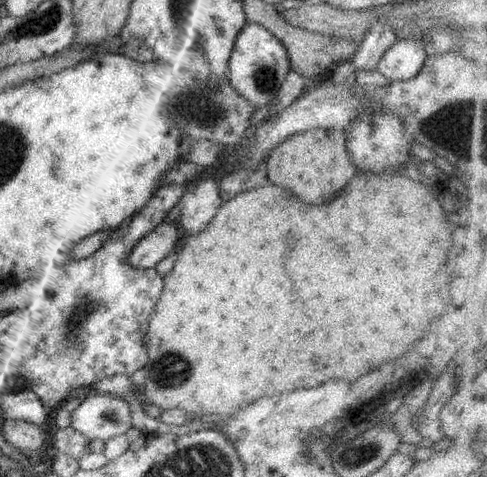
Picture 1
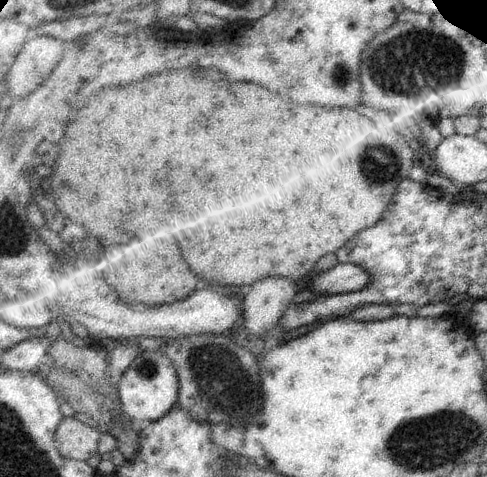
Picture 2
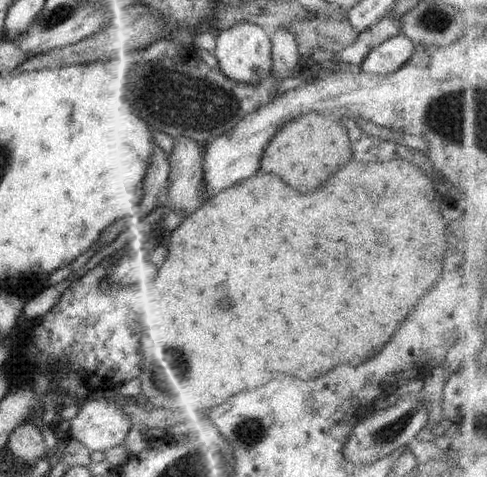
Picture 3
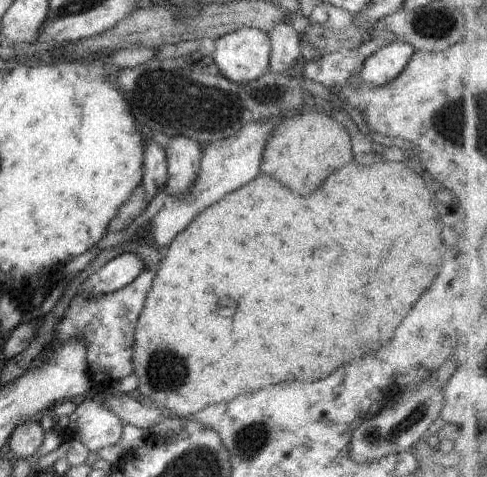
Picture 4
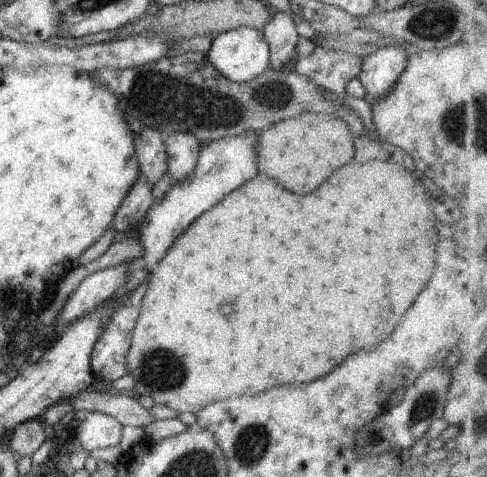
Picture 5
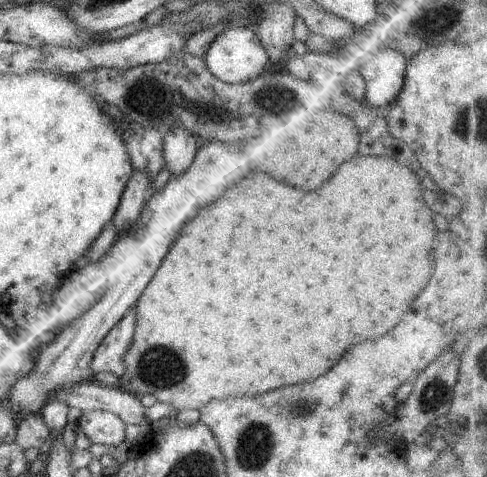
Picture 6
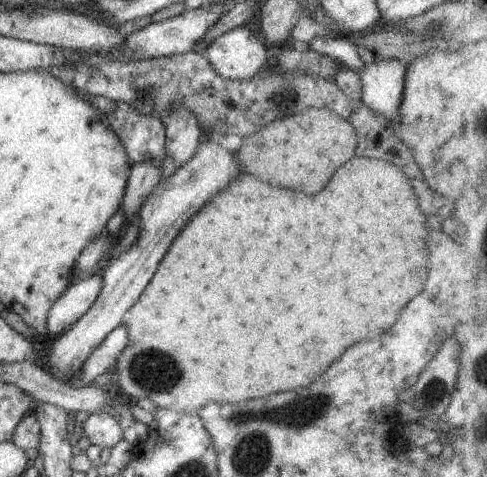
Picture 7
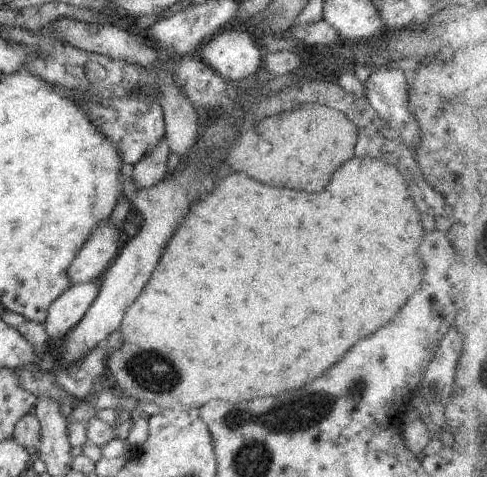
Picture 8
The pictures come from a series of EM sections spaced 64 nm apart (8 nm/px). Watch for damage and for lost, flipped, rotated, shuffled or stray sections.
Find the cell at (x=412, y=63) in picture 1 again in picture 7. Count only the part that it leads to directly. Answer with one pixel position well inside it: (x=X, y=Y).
(x=383, y=83)

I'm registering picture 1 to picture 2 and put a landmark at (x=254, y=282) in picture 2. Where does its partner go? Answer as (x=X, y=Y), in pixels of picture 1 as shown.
(x=218, y=207)

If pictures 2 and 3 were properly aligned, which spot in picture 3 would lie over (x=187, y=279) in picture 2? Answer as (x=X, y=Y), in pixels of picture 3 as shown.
(x=271, y=167)

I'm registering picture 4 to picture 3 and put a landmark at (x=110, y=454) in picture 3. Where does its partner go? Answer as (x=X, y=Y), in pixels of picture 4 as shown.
(x=109, y=451)

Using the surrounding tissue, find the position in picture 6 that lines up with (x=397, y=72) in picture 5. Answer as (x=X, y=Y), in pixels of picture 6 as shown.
(x=400, y=69)

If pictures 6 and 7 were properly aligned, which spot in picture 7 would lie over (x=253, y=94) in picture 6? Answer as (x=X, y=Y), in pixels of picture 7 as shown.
(x=256, y=91)

